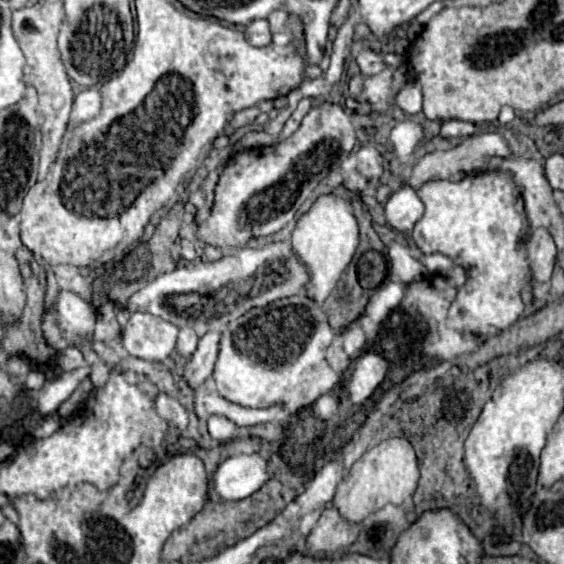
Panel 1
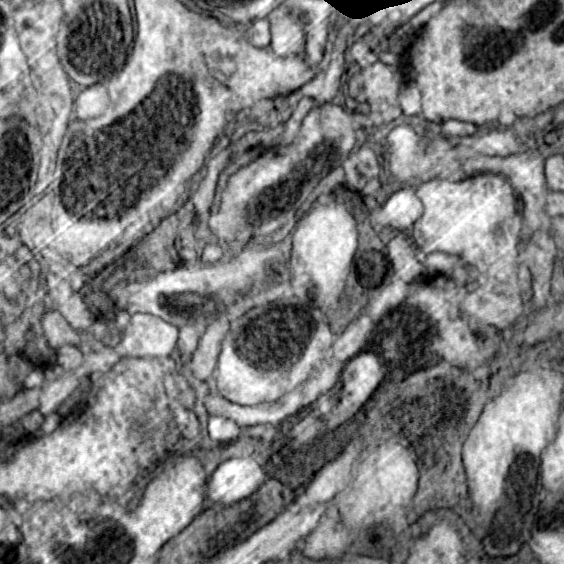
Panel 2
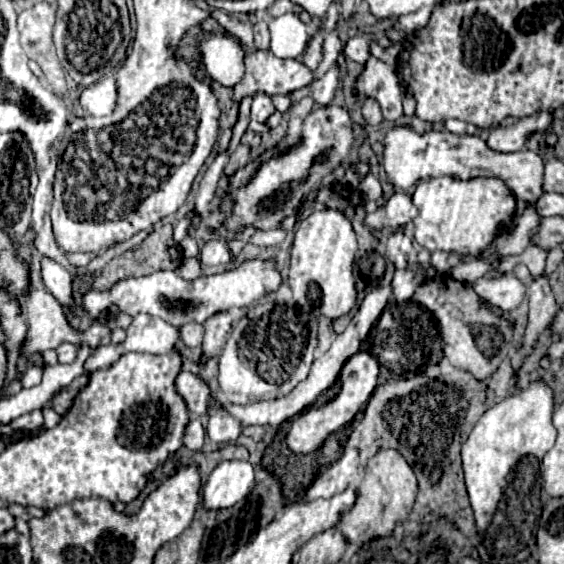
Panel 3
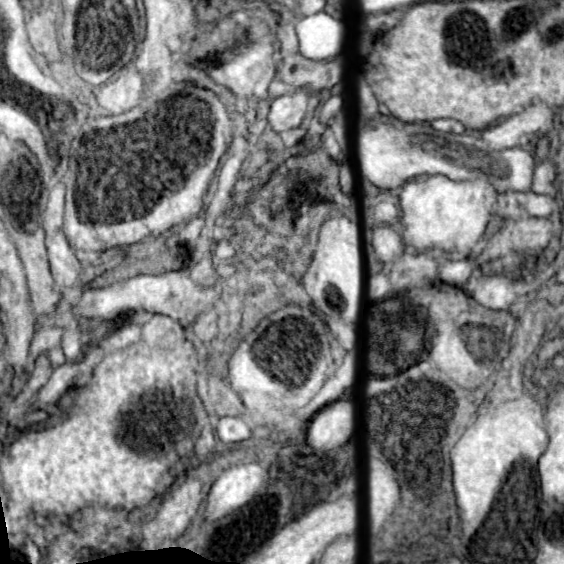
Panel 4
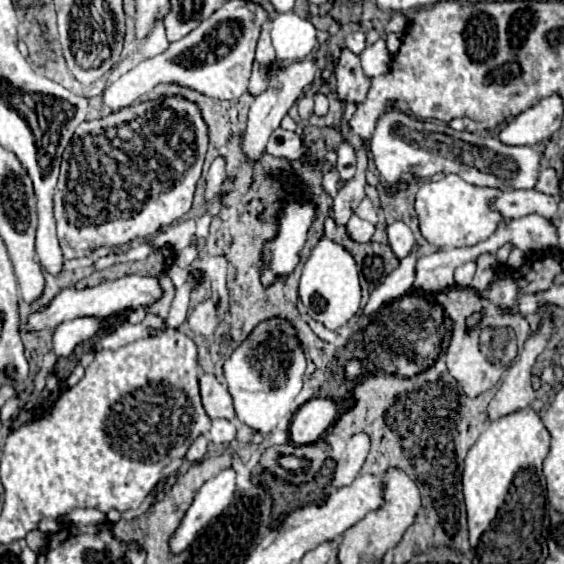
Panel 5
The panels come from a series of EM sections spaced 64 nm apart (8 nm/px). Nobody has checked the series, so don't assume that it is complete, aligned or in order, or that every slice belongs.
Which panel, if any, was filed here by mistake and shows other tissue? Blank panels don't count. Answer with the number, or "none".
none

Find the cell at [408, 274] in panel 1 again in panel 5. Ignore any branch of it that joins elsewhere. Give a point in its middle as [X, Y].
[402, 241]

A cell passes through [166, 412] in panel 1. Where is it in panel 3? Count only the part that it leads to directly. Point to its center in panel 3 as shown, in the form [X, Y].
[194, 439]

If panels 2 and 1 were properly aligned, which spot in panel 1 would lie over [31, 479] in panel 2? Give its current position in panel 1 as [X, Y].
[31, 479]

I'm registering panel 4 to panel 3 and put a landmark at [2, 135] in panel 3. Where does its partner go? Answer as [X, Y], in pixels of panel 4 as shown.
[10, 135]

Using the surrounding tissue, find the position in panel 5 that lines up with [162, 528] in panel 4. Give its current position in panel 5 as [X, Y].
[153, 528]

